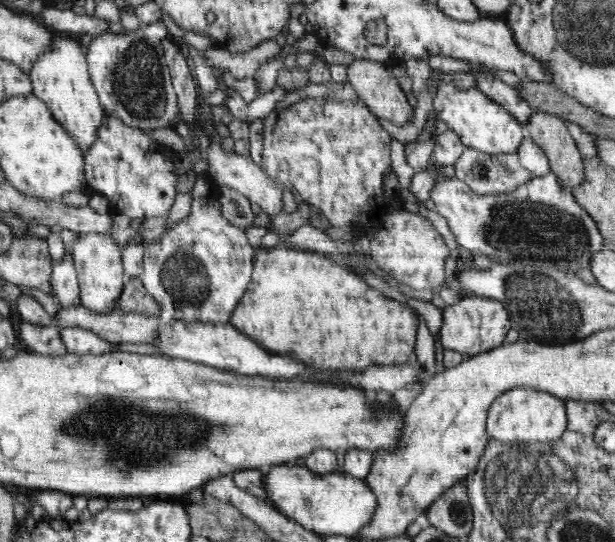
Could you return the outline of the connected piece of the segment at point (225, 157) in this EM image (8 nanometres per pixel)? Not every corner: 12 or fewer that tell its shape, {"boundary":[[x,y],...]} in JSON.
{"boundary":[[211,143],[203,168],[259,204],[271,220],[283,187],[253,159]]}

